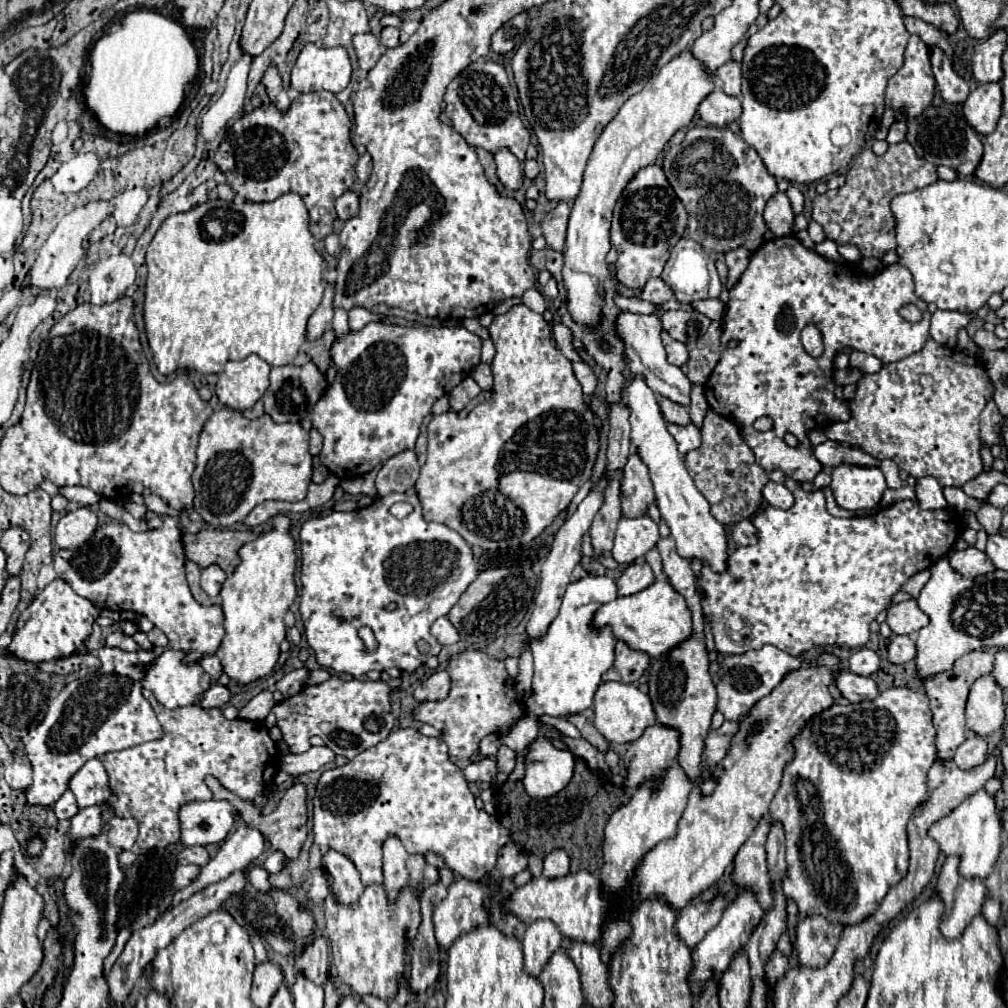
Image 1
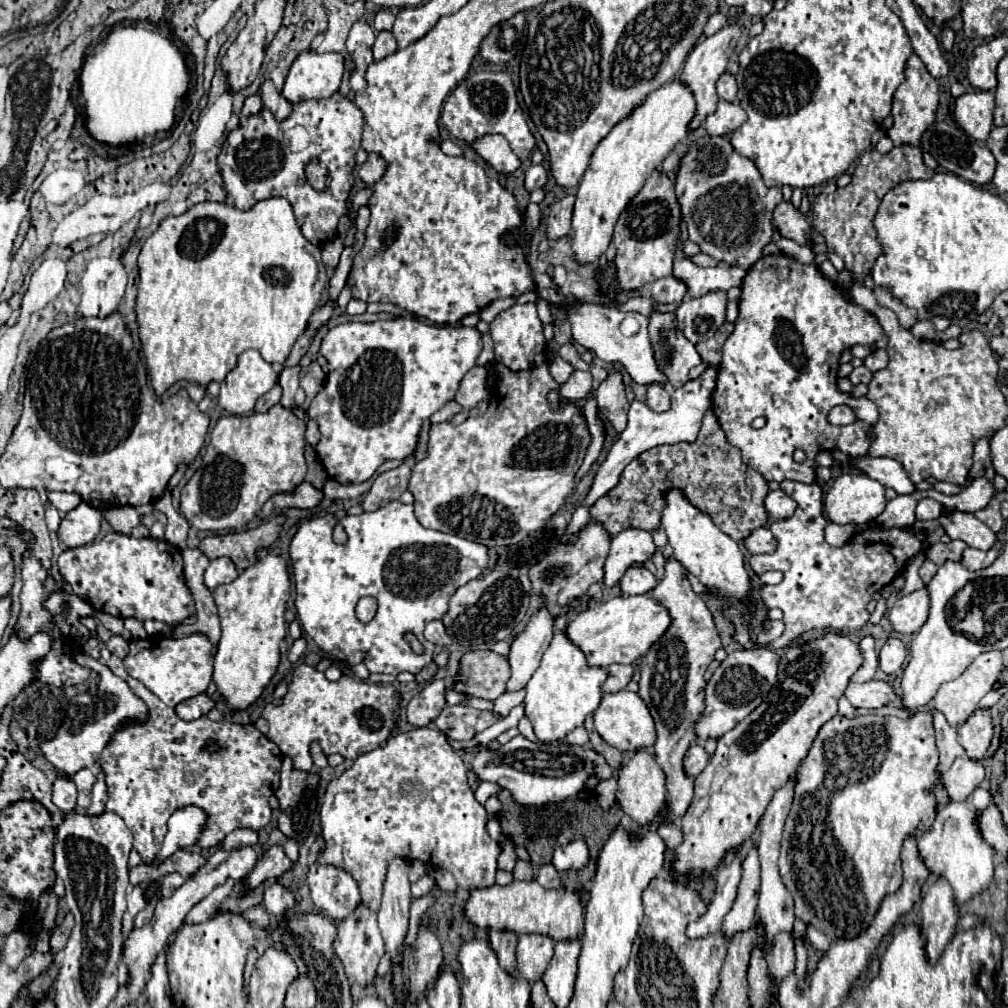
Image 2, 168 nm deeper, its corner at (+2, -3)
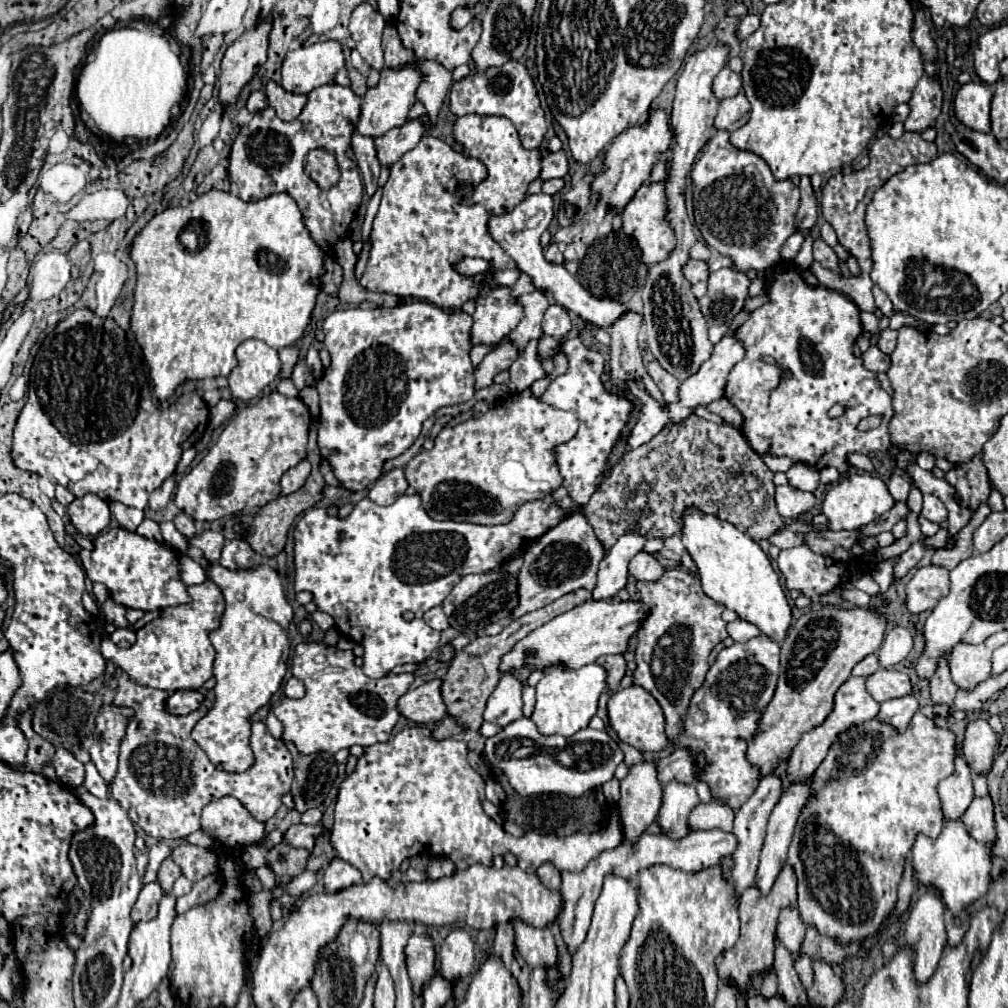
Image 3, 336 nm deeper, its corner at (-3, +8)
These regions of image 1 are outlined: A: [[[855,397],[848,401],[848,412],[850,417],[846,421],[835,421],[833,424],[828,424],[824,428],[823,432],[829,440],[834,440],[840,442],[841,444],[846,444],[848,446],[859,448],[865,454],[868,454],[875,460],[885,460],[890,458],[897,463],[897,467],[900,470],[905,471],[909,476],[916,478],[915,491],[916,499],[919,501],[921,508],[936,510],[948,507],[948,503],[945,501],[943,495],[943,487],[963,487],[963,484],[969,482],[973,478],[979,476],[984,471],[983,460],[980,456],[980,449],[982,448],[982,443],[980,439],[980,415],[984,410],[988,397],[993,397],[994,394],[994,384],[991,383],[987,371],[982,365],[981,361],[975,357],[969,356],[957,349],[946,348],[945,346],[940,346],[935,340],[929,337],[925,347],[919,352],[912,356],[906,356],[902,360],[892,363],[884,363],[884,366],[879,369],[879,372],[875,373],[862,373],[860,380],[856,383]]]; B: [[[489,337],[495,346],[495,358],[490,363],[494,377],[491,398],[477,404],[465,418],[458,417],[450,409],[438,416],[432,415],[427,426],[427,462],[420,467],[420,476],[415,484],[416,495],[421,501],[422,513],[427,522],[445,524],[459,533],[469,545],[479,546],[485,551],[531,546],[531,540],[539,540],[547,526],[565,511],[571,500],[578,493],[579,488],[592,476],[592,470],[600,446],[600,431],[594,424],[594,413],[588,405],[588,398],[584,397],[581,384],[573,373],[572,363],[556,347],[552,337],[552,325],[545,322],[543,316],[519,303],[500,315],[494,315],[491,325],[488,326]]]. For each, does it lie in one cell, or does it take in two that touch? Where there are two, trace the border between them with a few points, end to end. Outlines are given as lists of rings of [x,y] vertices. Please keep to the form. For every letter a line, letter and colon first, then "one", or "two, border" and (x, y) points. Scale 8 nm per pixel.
A: two, border (916, 478), (923, 475), (931, 475), (942, 487)
B: one

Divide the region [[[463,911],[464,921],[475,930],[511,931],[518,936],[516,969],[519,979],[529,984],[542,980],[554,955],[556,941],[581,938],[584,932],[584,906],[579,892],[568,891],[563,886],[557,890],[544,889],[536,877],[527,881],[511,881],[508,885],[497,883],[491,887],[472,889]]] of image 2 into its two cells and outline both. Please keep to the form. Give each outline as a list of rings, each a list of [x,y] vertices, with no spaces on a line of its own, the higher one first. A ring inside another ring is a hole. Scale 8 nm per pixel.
[[[536,877],[527,881],[511,881],[508,885],[497,883],[491,887],[472,889],[463,911],[464,921],[475,930],[511,931],[520,934],[547,935],[553,942],[581,938],[584,932],[584,906],[579,892],[568,891],[563,886],[557,890],[544,889]]]
[[[520,934],[515,954],[519,979],[529,984],[542,980],[554,955],[554,944],[547,935]]]

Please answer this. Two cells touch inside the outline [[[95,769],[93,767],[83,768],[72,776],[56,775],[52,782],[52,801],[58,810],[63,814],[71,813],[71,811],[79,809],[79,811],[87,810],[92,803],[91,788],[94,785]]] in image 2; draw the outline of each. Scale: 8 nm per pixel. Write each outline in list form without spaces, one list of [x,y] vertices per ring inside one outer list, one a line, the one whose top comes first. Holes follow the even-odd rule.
[[[90,767],[83,768],[72,775],[78,792],[76,808],[79,811],[87,810],[90,807],[90,803],[92,803],[91,788],[94,785],[94,774],[95,769]]]
[[[56,775],[52,782],[52,801],[63,814],[76,810],[77,788],[72,776]]]

